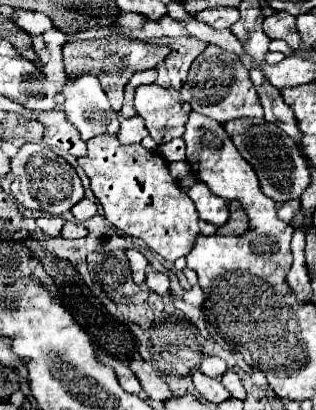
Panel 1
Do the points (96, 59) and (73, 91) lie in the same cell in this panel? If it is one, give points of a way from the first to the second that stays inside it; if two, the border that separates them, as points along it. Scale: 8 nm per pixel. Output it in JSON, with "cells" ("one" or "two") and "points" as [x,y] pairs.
{"cells":"two","points":[[70,80],[76,81],[86,74],[95,76],[100,81],[110,106],[119,113]]}

